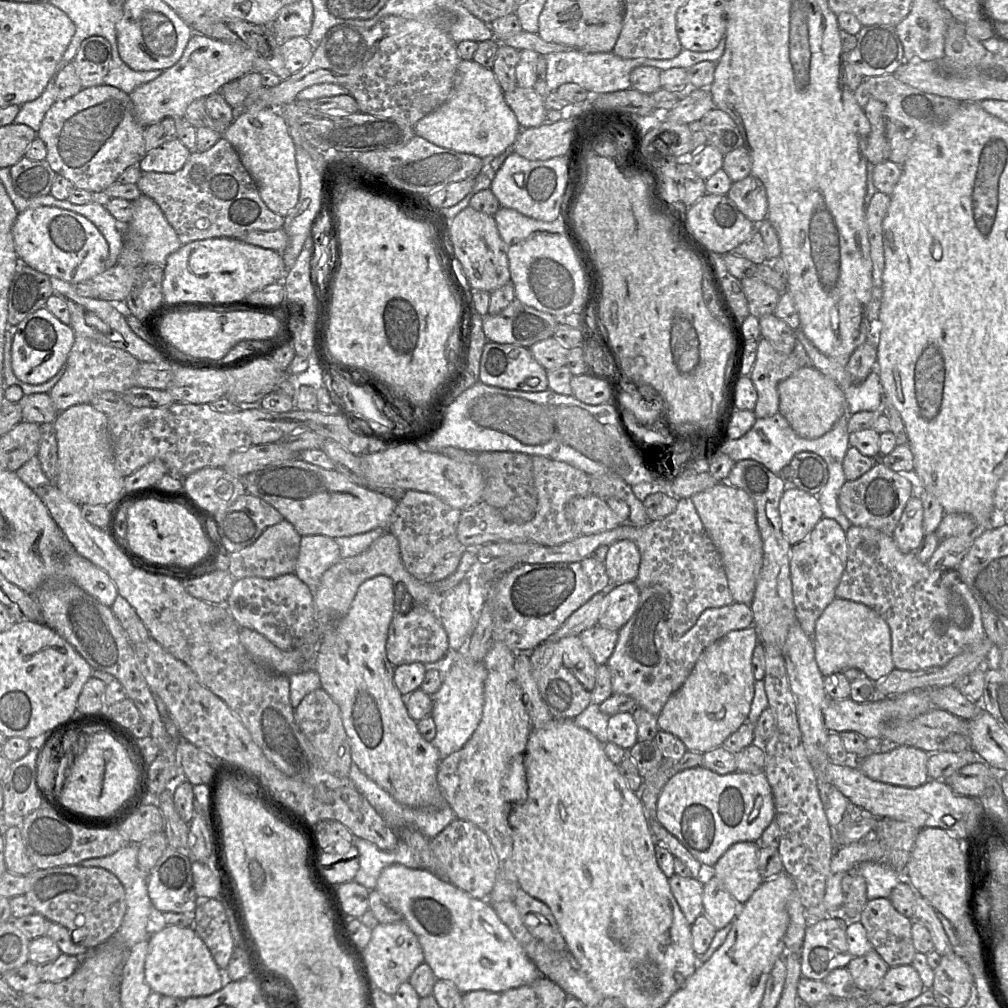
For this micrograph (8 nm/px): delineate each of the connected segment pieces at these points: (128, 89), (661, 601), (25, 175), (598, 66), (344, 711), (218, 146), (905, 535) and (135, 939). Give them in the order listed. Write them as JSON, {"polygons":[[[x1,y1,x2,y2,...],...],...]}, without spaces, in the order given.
{"polygons":[[[112,50,112,60,110,69,106,75,103,84,114,86,128,95,131,94,138,86,153,81,161,75,164,70,151,71,134,71,128,67,121,59,119,52]],[[663,584,640,589,638,606,618,631,616,646,606,663,612,676,613,694,632,697,637,706,655,716,660,714,669,697,683,685,706,647,731,631,753,626,750,605,733,602,704,610,691,629,674,639,668,629,671,604,671,592]],[[27,157,21,158,10,167,10,175,16,193,26,199,50,194,56,177,45,159,32,161]],[[725,35,722,37,717,47,707,52,695,52,682,49,681,52,672,59,658,60,649,58,625,59,611,52,586,53,578,50,556,52,545,55,546,59,546,83,549,92,555,92,564,83,576,83,589,91,592,95,609,93,632,88,630,73,633,69,640,66,651,66,659,70,670,68,687,69,702,61,717,61,722,56,726,45]],[[377,575,364,581,358,588,347,613,322,634,316,655,316,671,320,676,321,688,338,704,344,729,351,747,352,762,387,791,398,803,411,807,449,805,441,794,437,773,441,762,437,748,426,741,418,730,417,722,407,711,406,697,394,683,394,666,386,655,388,628,395,614,395,592,389,576]],[[221,137,218,140,218,142,207,151,204,152,199,152,197,150,191,151,190,156,186,161,186,163,184,164,184,166,182,167,182,169,180,169,175,173,141,172,139,180,137,181,136,185,140,190,141,194,148,196,149,198,151,198,157,203,157,205,162,210,165,218,175,230,178,239,180,240,182,245,194,241,200,241,200,240,211,239,211,238,220,238,220,237,239,239,245,234,247,234,248,232,256,231,256,230,273,231,282,228,284,224,284,217,271,211,266,206,264,201,261,199,258,188,254,180,252,179,251,175,246,170,243,163,241,162,237,151,234,149,232,144,223,137]],[[912,495,892,534,892,538,901,552,915,553,916,549,922,543,925,537,923,514,922,500,918,496]],[[130,843,110,856,87,859,79,864,83,867,103,868,114,874,121,882,126,895,126,913,120,928,112,939,115,939,126,951,130,951,141,941,149,940,151,935,147,932,147,926,154,923,154,907,148,894,149,873,140,869,137,860,138,853,139,845]]]}

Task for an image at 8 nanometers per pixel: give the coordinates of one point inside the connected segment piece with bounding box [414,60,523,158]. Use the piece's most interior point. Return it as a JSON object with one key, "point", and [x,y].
{"point":[475,119]}

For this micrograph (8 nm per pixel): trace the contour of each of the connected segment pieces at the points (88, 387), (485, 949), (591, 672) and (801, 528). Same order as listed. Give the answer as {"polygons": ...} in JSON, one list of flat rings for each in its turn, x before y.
{"polygons":[[[75,335,64,373,48,395,58,412,61,412,77,404,89,404,91,398,98,392,112,391,122,394,136,386,139,364,135,357,124,350,107,346,85,336]],[[401,864,384,868,376,889,387,896,403,914,403,920,417,936,424,953,424,962,432,969,436,979,456,986,460,993,485,990,503,992,535,981,541,976,521,944,500,920,487,899,476,899,426,869,411,869]],[[578,635,567,636,555,642,544,641,530,652,530,663,541,697,554,719,574,719,589,706,598,665]],[[798,488,784,491,779,515,781,532,791,546,806,538,823,517,818,499]]]}

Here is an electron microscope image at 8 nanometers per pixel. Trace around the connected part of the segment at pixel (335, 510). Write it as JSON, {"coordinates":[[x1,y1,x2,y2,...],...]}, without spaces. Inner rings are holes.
{"coordinates":[[301,459,275,461,242,476,248,494,267,502,290,522,301,536,353,536,376,528,389,529,397,501,383,493,358,486,334,470]]}

